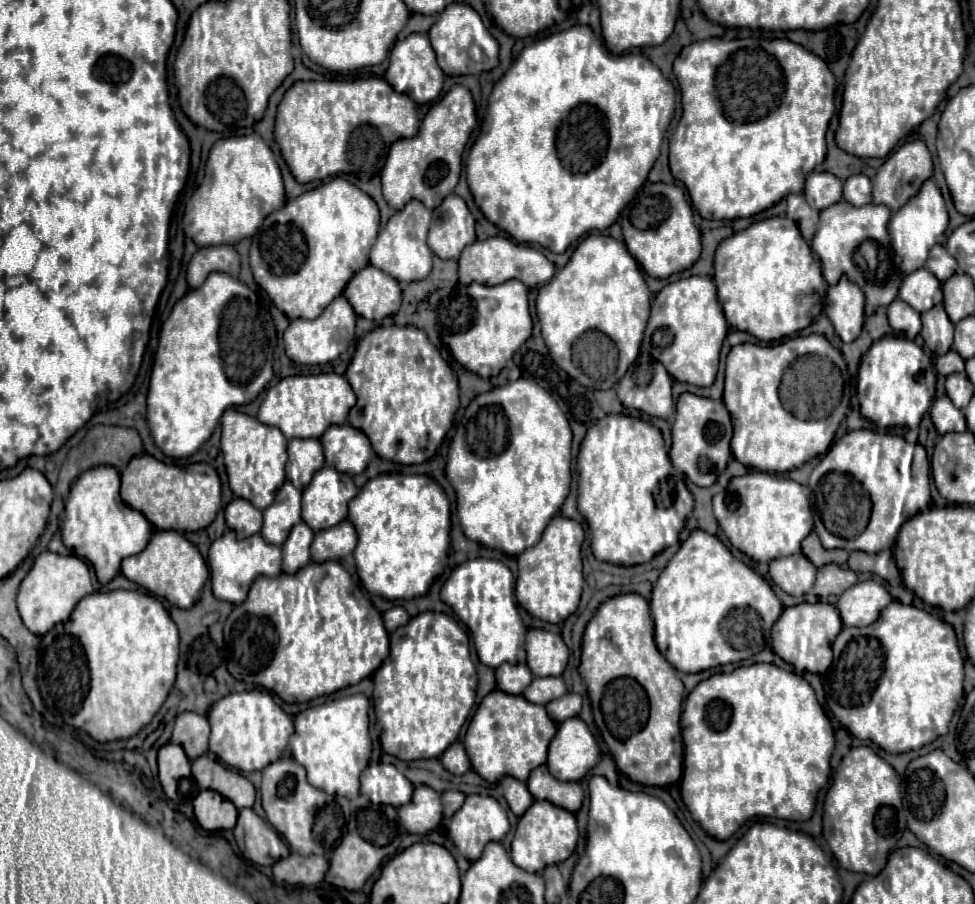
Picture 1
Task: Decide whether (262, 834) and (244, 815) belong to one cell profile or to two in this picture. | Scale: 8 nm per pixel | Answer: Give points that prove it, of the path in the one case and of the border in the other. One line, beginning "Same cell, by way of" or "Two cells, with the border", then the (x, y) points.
Same cell, by way of (256, 825)

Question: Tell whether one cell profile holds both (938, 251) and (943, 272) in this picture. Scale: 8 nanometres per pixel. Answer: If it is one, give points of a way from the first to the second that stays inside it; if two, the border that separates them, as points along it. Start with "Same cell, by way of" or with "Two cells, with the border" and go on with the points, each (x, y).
Same cell, by way of (944, 260)

